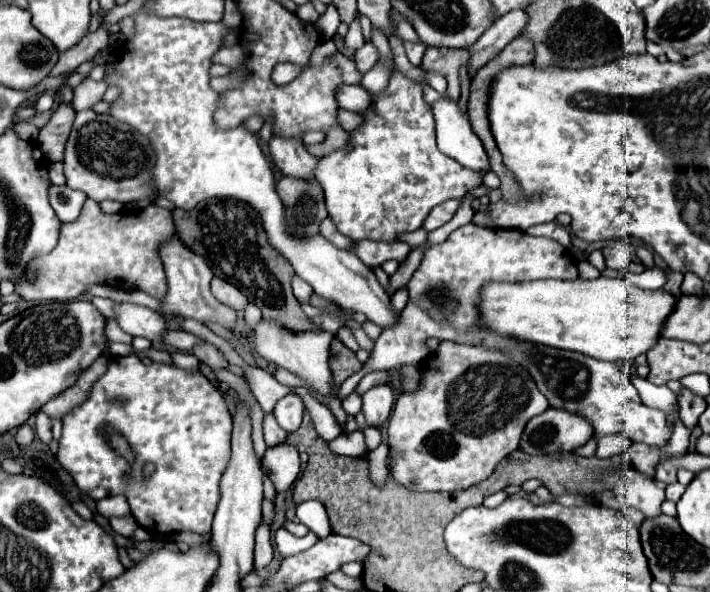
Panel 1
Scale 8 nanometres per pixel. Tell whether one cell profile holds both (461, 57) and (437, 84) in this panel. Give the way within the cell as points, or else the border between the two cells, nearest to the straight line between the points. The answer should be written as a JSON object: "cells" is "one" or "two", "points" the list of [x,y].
{"cells":"two","points":[[422,70],[428,69],[429,71],[437,72],[438,74],[444,76],[444,78],[447,80],[447,90],[444,92]]}

